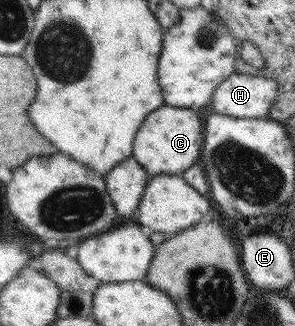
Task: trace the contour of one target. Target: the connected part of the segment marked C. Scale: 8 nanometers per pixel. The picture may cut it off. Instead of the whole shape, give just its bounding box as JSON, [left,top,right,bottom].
[132,104,205,181]

